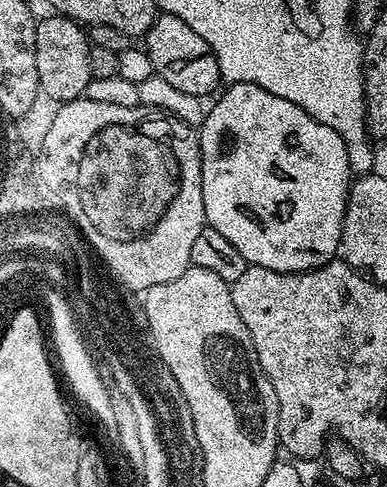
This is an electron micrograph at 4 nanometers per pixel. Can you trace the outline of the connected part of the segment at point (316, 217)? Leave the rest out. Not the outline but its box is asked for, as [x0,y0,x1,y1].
[199,84,351,272]

